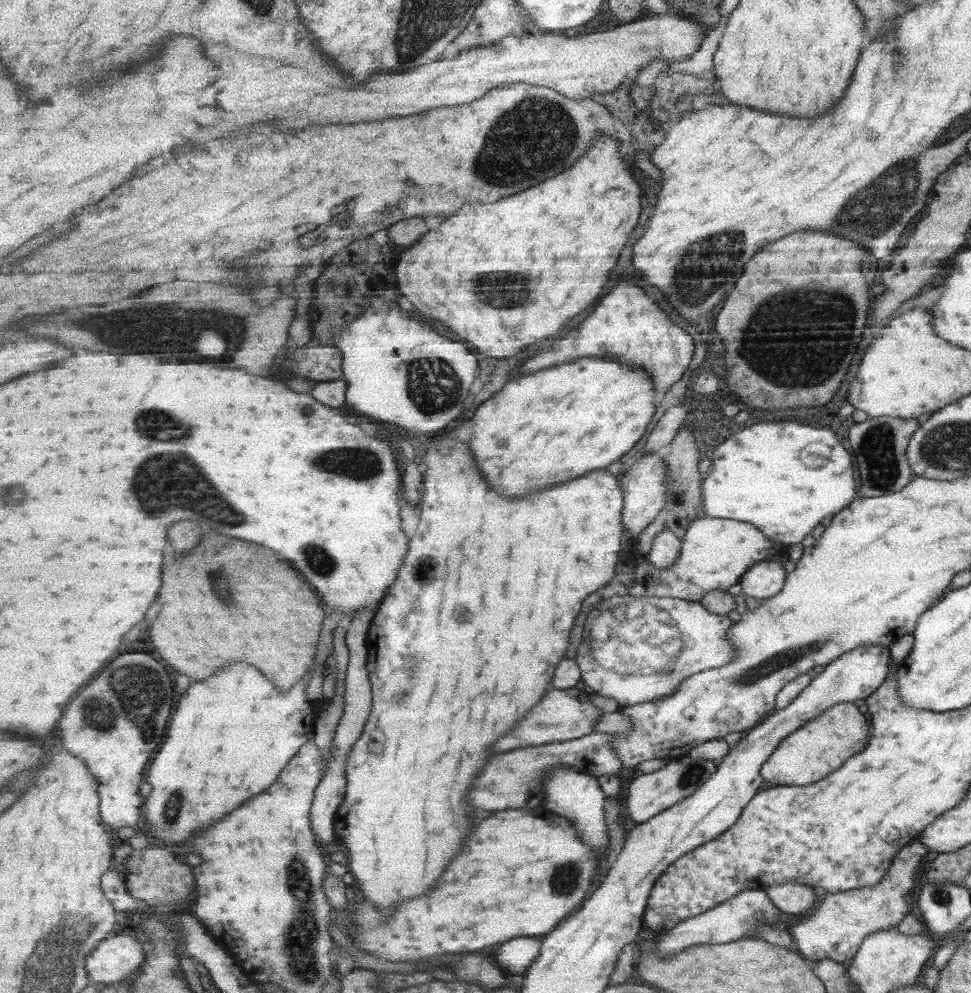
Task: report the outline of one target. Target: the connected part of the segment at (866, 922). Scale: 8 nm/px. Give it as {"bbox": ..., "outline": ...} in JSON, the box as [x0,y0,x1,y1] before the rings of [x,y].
{"bbox":[789,840,928,962],"outline":[[[913,840],[897,851],[879,883],[835,894],[826,893],[823,900],[816,902],[808,912],[809,916],[789,929],[794,950],[804,959],[812,961],[827,958],[835,962],[849,962],[868,934],[897,926],[910,912],[903,896],[911,890],[919,860],[928,851],[925,845]]]}

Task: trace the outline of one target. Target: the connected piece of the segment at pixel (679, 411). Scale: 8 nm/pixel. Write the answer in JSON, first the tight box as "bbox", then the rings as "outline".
{"bbox":[640,404,687,455],"outline":[[[681,404],[667,410],[656,423],[650,434],[651,438],[647,438],[649,442],[645,443],[640,455],[655,453],[663,446],[671,444],[680,432],[681,424],[685,422],[685,418],[687,418],[687,412],[683,410]]]}

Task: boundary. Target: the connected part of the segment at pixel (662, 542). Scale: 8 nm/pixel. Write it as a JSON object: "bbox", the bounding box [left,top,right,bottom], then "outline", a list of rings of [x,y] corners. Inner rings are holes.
{"bbox":[647,526,683,568],"outline":[[[665,526],[665,529],[661,530],[655,538],[651,550],[647,556],[655,568],[670,568],[673,566],[677,559],[680,558],[682,553],[683,541],[679,539],[673,530],[669,530]]]}

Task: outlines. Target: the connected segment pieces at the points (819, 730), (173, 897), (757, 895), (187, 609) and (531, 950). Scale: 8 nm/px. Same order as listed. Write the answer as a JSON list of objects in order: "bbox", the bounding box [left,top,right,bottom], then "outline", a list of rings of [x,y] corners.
[{"bbox":[760,702,870,786],"outline":[[[841,702],[804,722],[797,730],[779,740],[775,751],[760,768],[760,777],[779,786],[805,786],[817,782],[839,769],[841,764],[867,745],[870,726],[853,703]]]},{"bbox":[117,845,196,910],"outline":[[[162,845],[148,846],[134,850],[122,863],[117,865],[125,872],[126,887],[133,898],[145,901],[150,906],[161,910],[170,909],[174,904],[184,902],[196,886],[193,867],[183,858],[175,855]]]},{"bbox":[656,889,779,957],"outline":[[[761,889],[742,890],[740,893],[736,893],[736,896],[714,906],[713,909],[706,910],[693,918],[688,918],[688,920],[680,922],[676,928],[663,932],[660,940],[656,943],[658,953],[660,957],[670,957],[683,952],[689,946],[713,943],[720,945],[747,938],[754,932],[758,922],[774,924],[779,913],[778,908],[775,908],[773,903],[767,898],[765,891]]]},{"bbox":[151,530,325,692],"outline":[[[211,530],[191,552],[191,558],[179,558],[175,560],[177,564],[167,558],[167,562],[161,588],[163,610],[151,628],[151,640],[175,670],[189,678],[205,680],[225,664],[243,660],[257,666],[283,692],[291,690],[308,676],[317,656],[325,620],[325,603],[309,581],[301,578],[299,571],[291,566],[289,559],[285,560],[267,546],[229,538]]]},{"bbox":[492,937,542,976],"outline":[[[517,937],[499,948],[493,948],[492,955],[496,956],[505,972],[509,972],[511,976],[523,976],[541,952],[542,947],[538,945],[538,941],[536,937]]]}]

